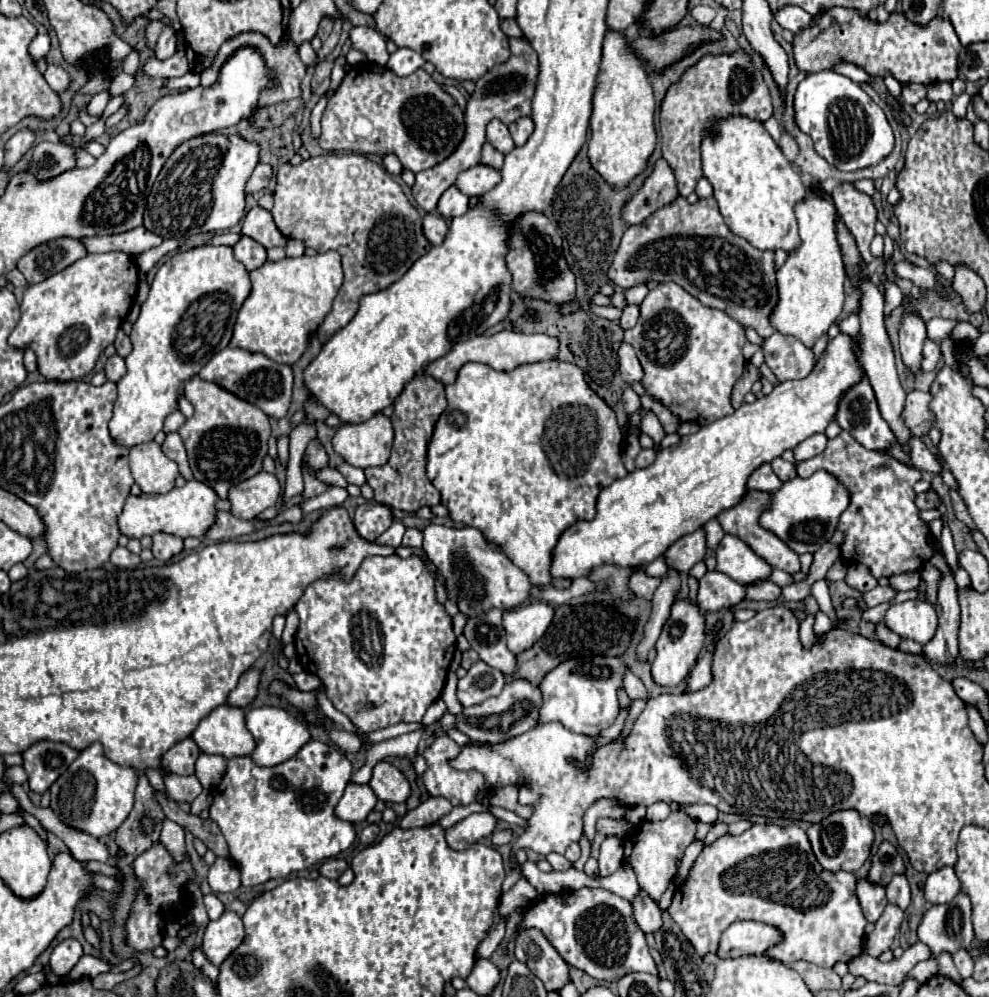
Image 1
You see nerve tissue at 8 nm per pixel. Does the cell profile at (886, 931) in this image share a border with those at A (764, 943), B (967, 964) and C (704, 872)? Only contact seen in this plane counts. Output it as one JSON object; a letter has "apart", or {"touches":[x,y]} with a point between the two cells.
{"A":"apart","B":"apart","C":{"touches":[862,943]}}

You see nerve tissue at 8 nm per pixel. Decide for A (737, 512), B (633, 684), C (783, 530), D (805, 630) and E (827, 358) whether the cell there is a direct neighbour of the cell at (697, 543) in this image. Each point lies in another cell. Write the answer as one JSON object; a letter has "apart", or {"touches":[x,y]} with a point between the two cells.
{"A":"apart","B":"apart","C":"apart","D":"apart","E":{"touches":[681,537]}}

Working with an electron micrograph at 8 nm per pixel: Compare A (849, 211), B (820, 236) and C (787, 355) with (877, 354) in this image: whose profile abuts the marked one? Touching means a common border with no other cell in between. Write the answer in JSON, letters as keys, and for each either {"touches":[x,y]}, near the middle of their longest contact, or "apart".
{"A":{"touches":[853,237]},"B":{"touches":[838,245]},"C":"apart"}

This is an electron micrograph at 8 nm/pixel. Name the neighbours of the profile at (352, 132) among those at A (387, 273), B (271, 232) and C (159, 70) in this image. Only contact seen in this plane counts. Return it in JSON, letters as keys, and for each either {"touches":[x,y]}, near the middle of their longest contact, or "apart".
{"A":{"touches":[346,151]},"B":"apart","C":"apart"}

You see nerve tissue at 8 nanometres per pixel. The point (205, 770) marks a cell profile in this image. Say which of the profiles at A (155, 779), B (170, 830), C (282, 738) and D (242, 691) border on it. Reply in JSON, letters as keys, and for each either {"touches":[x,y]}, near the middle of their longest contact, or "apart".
{"A":"apart","B":"apart","C":"apart","D":"apart"}

